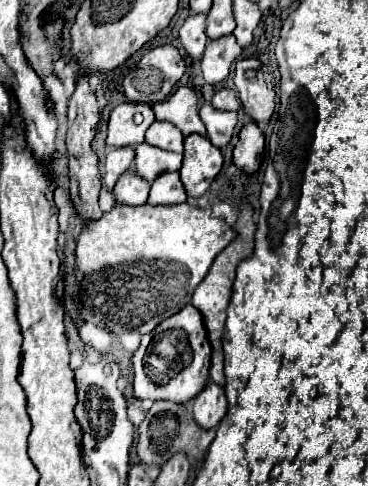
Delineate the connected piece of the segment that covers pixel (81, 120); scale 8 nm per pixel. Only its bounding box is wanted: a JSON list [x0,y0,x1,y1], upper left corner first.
[67,75,103,219]

